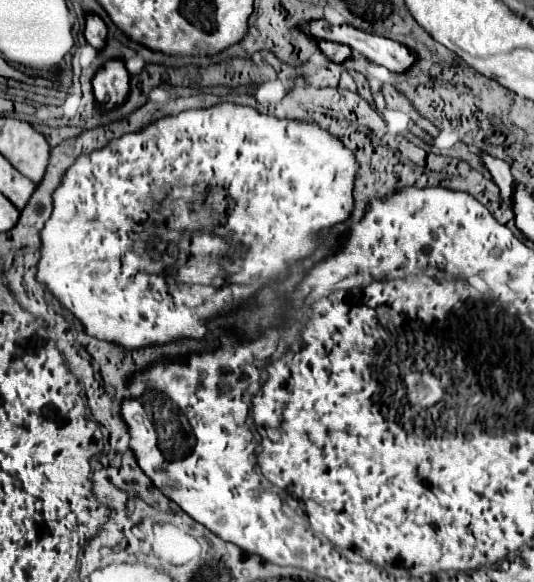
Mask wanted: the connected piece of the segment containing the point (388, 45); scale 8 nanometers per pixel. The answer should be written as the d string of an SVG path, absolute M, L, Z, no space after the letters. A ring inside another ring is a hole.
M326 19L304 23L302 31L306 31L306 35L310 35L312 39L328 39L328 41L348 45L354 51L366 55L368 59L376 61L378 65L388 67L394 73L406 71L414 63L414 57L416 57L410 49L406 49L404 45L400 45L392 39L364 33L350 25L330 25Z

